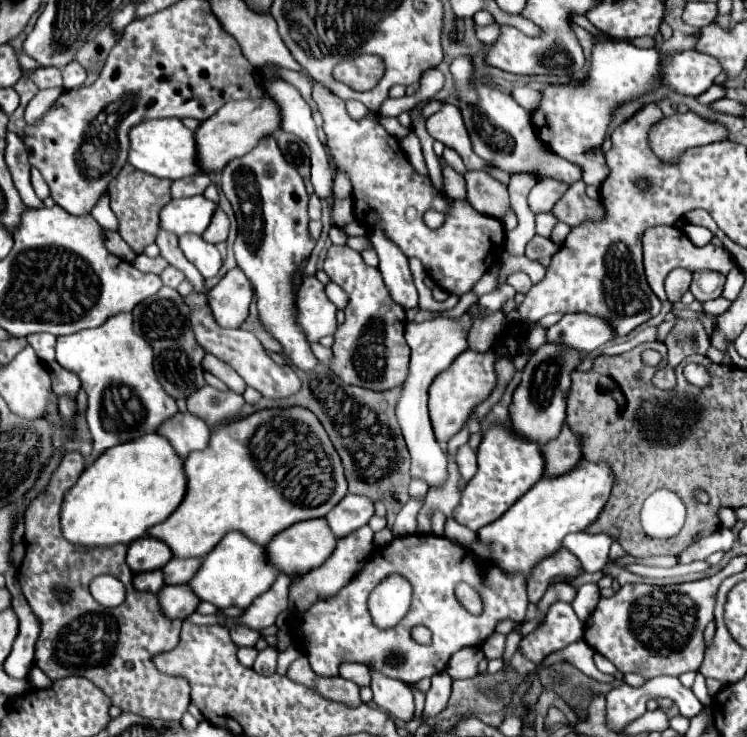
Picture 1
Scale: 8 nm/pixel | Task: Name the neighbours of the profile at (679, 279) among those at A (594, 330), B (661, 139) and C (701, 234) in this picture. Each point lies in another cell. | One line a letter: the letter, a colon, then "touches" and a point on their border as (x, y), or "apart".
A: apart
B: apart
C: apart

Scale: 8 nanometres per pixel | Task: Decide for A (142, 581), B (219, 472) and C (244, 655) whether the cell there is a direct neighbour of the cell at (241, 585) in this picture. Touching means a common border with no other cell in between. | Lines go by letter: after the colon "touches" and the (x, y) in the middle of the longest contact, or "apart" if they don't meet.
A: apart
B: touches (241, 534)
C: apart

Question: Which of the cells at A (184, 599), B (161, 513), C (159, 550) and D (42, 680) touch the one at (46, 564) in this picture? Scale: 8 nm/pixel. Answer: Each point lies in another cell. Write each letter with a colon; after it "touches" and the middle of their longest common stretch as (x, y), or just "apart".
A: touches (163, 613)
B: touches (60, 522)
C: touches (126, 562)
D: touches (44, 672)

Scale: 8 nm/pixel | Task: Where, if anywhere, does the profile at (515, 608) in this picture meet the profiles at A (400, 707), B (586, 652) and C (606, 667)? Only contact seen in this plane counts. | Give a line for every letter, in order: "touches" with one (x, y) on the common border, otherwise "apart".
A: touches (391, 676)
B: apart
C: apart

